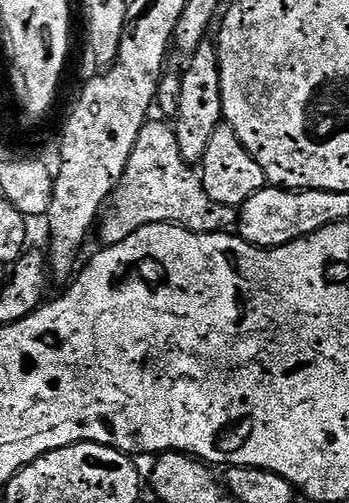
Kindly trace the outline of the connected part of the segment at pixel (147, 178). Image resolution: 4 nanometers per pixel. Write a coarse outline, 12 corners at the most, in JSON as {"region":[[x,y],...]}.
{"region":[[194,168],[125,169],[97,225],[106,248],[149,225],[232,230]]}

